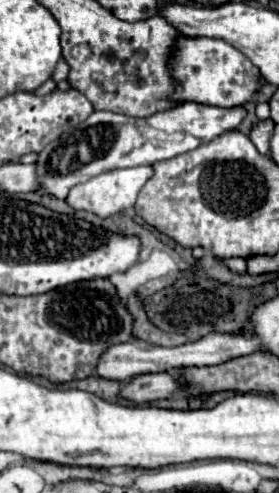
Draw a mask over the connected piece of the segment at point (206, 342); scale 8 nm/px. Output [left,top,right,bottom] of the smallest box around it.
[97,334,261,380]

